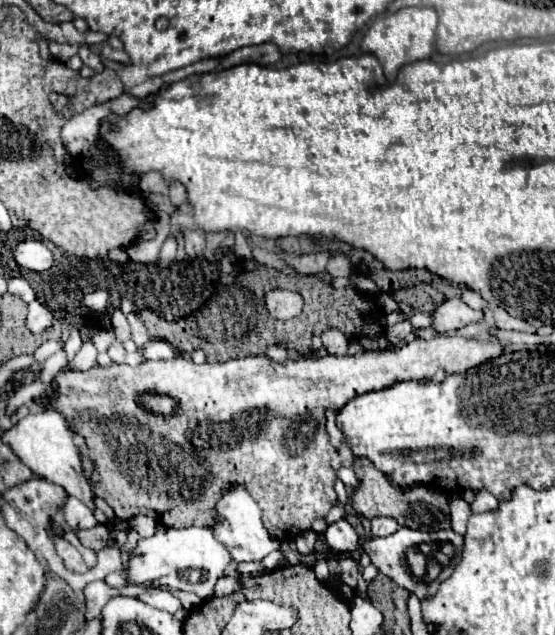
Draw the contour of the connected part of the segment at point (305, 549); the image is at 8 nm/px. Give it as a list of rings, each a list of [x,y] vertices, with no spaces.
[[[312,529],[298,533],[298,537],[296,537],[298,551],[300,551],[302,555],[308,555],[308,553],[312,553],[312,551],[314,551],[314,543],[316,543],[316,539],[318,539],[318,533],[314,533]]]

